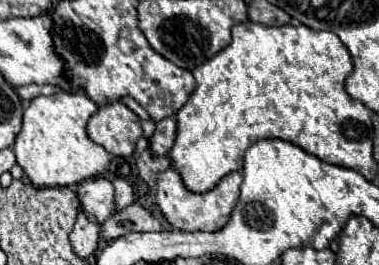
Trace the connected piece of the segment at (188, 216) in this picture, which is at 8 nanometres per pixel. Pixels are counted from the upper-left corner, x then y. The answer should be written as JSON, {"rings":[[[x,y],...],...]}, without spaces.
{"rings":[[[169,168],[167,172],[159,174],[159,178],[157,178],[157,206],[161,208],[165,220],[171,224],[171,228],[175,228],[175,230],[217,232],[229,222],[229,216],[231,216],[231,212],[239,200],[241,182],[243,182],[243,176],[239,172],[233,172],[233,174],[227,174],[207,194],[193,194],[183,186],[181,176],[173,168]]]}

